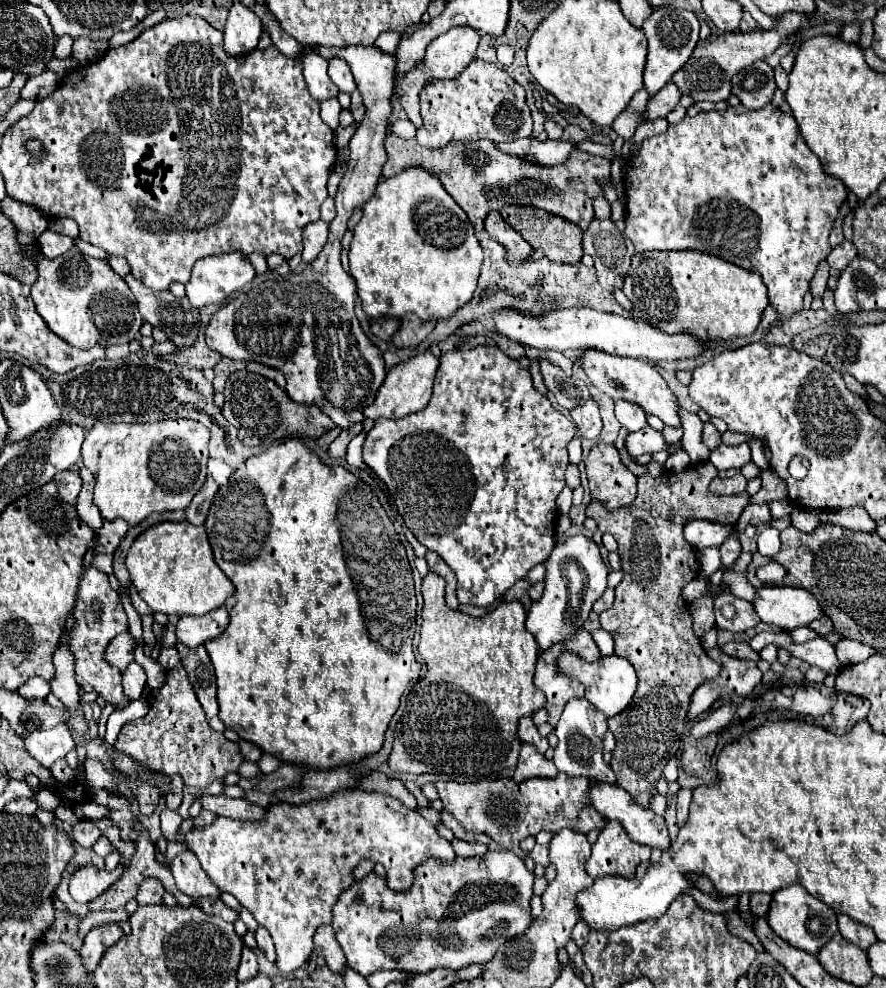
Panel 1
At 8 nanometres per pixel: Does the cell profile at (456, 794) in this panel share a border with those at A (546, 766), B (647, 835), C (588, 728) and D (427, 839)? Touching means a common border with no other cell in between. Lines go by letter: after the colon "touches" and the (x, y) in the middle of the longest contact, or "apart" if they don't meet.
A: touches (533, 777)
B: touches (591, 805)
C: touches (575, 776)
D: apart

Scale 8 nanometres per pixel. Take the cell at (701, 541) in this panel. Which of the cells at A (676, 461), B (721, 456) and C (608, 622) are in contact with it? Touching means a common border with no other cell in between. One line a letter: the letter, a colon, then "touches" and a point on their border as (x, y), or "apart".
A: apart
B: apart
C: touches (684, 536)

